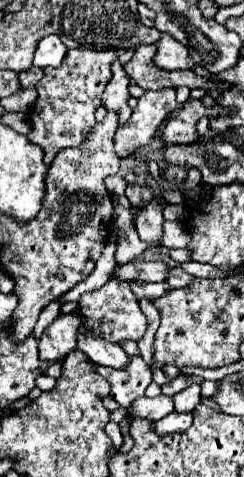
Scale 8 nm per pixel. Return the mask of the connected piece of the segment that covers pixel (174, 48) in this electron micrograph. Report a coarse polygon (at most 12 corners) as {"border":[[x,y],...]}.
{"border":[[162,33],[156,41],[156,67],[192,69],[184,45]]}

